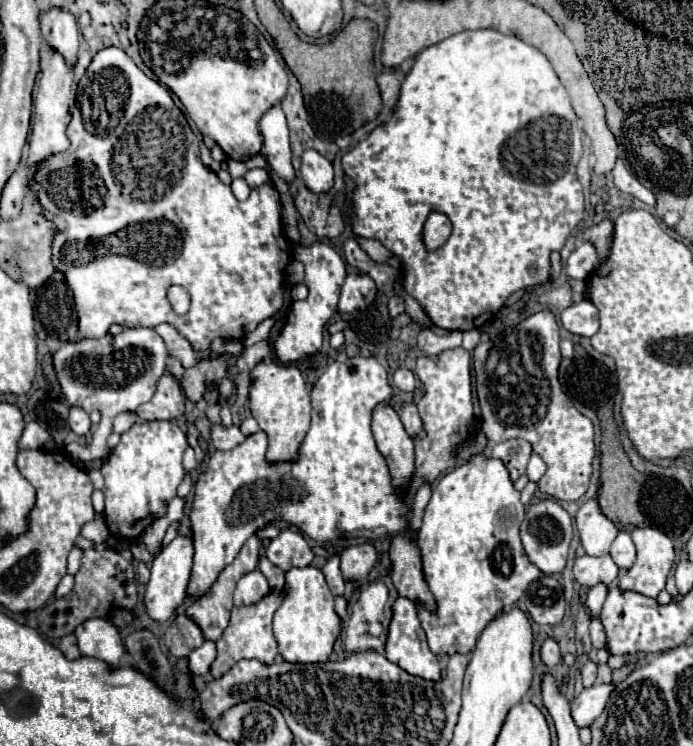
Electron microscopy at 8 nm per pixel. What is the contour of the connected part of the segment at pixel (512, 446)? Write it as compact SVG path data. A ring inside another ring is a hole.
M507 439L503 443L493 445L491 457L501 459L509 471L511 481L517 481L525 473L527 461L531 457L531 445L525 439Z

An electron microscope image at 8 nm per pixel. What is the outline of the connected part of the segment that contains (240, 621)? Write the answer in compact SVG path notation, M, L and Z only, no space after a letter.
M271 591L257 603L231 609L231 621L223 631L221 639L217 641L217 659L211 665L211 675L215 679L225 675L241 659L259 659L261 663L267 663L267 665L275 663L279 651L277 651L277 641L271 629L271 619L277 607L281 605L281 601L283 601L283 591Z

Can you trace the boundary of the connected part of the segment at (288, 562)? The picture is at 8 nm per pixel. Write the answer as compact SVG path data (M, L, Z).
M283 529L267 547L265 557L281 571L293 567L307 567L313 561L313 551L299 531Z

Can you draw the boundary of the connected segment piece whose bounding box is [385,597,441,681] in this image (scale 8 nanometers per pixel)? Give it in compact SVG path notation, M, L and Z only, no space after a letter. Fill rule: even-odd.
M397 597L395 603L391 605L391 611L393 611L393 615L391 615L387 643L385 643L385 657L391 663L405 669L407 673L411 673L411 675L423 677L427 681L439 681L441 679L441 669L439 669L437 657L431 653L431 649L427 645L425 631L419 623L419 617L417 617L417 605L407 597Z

